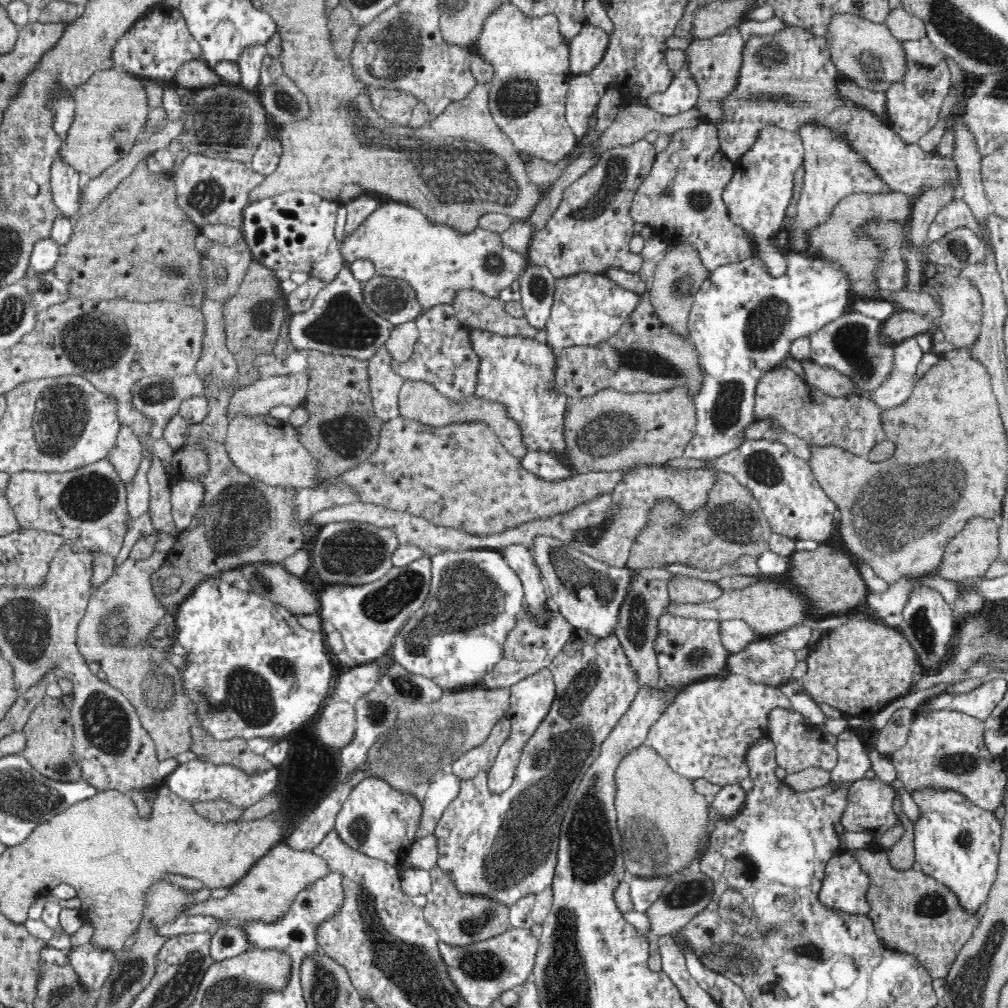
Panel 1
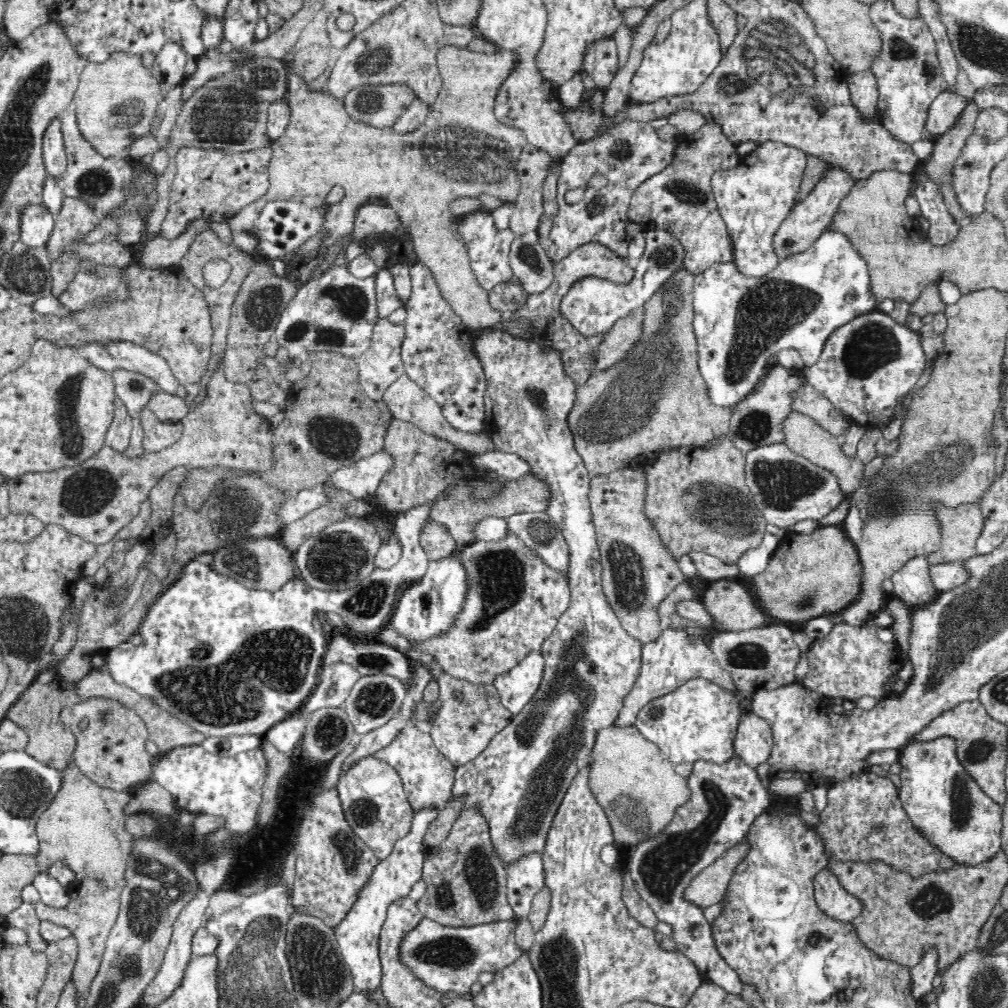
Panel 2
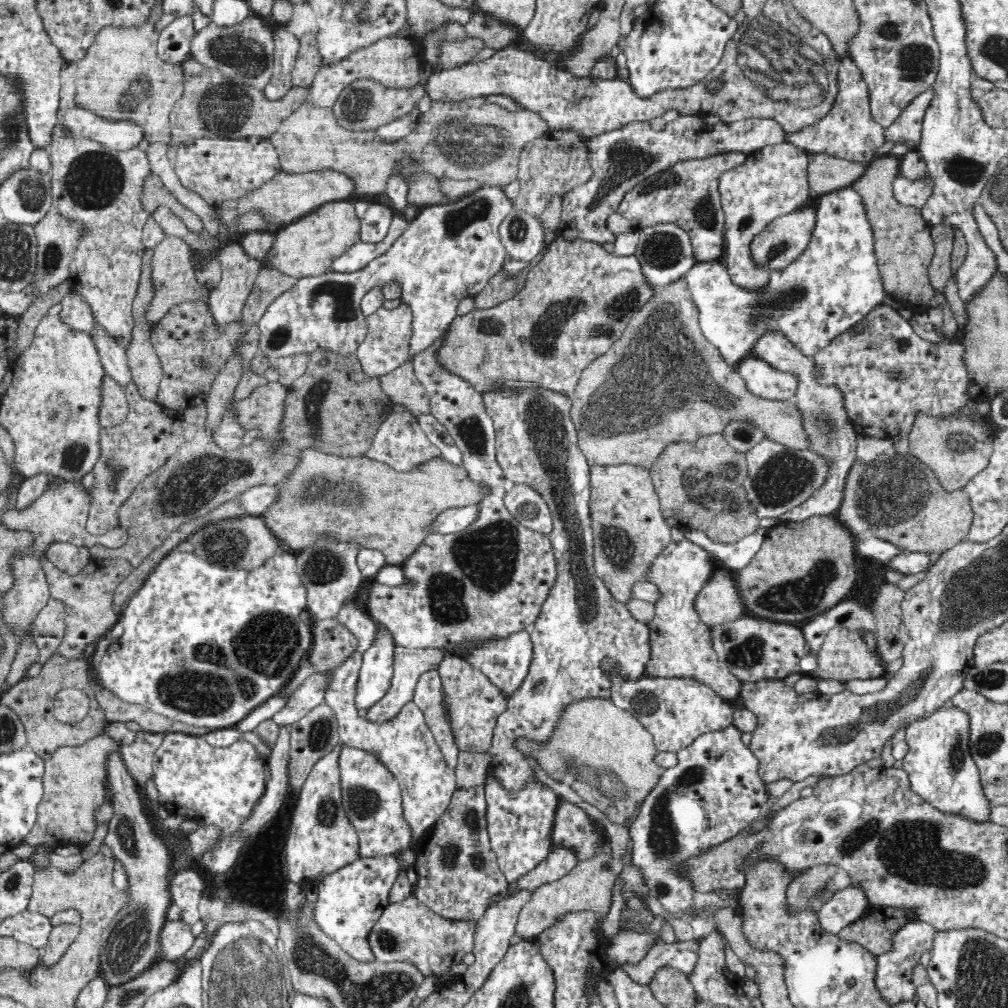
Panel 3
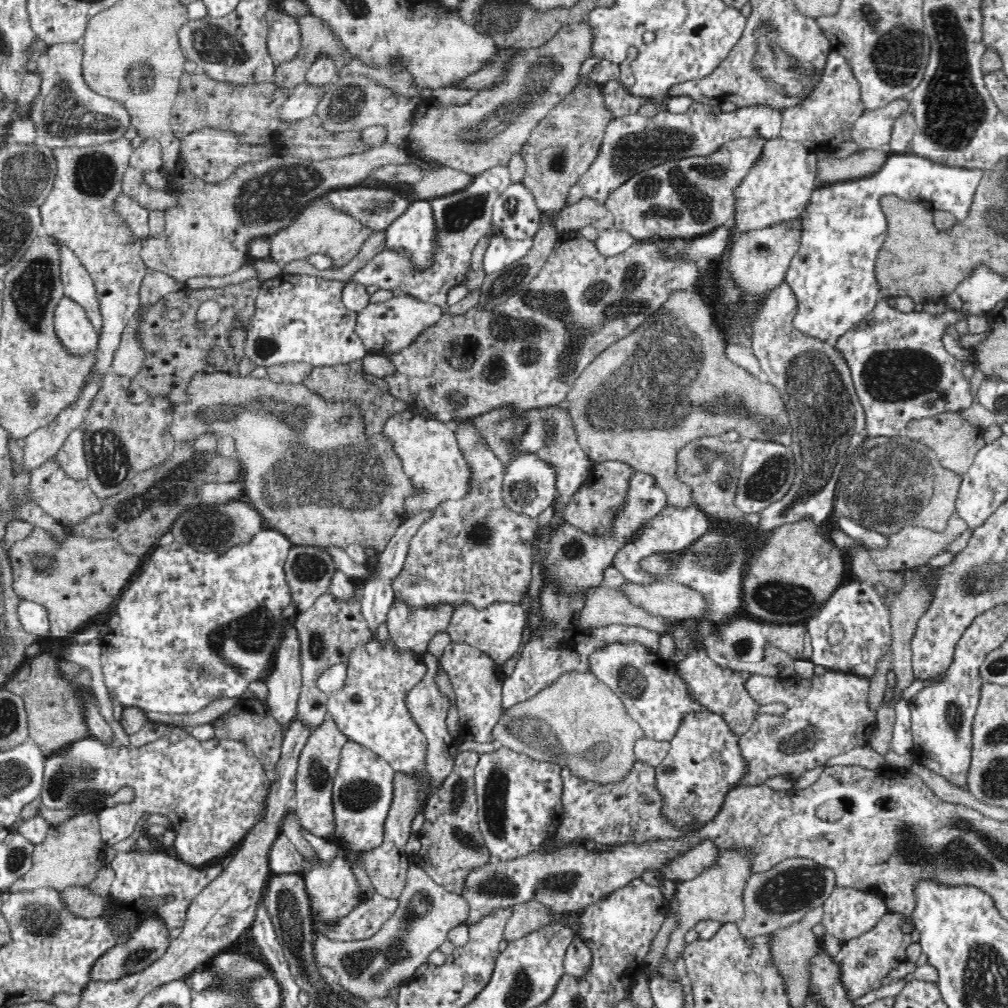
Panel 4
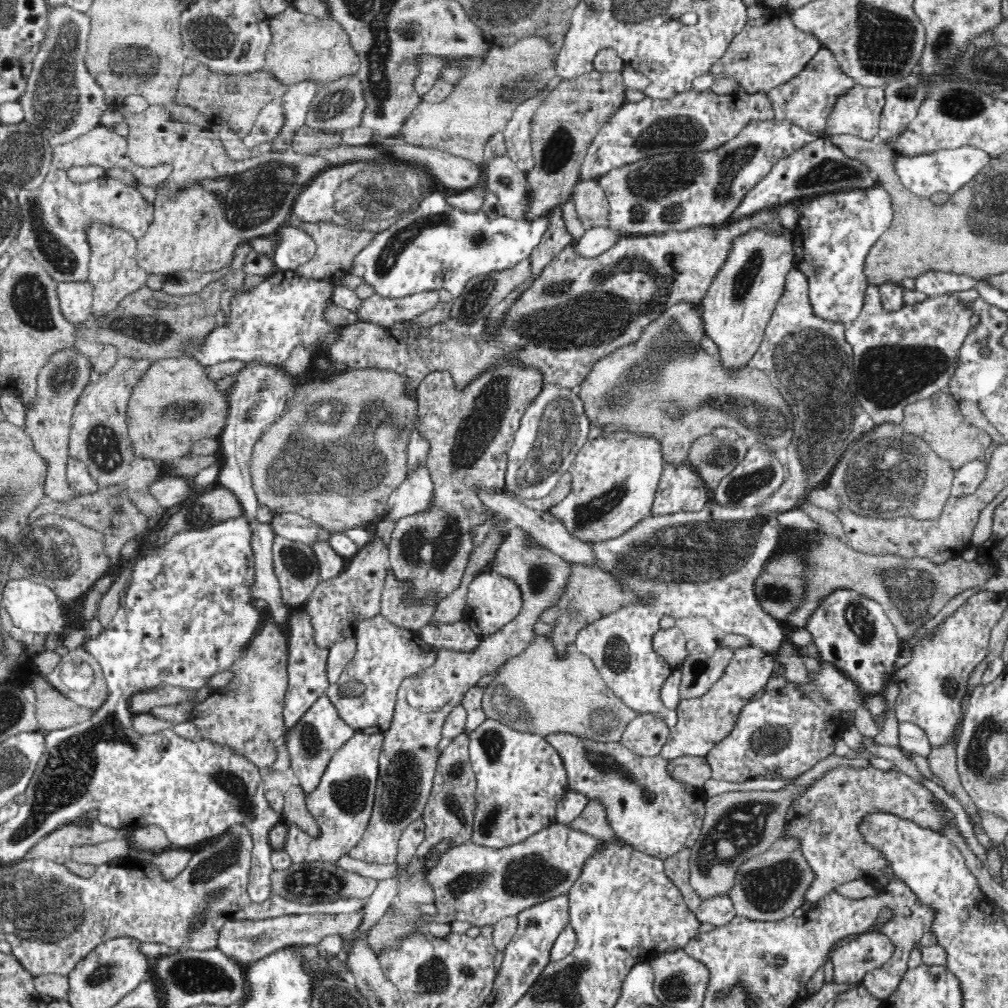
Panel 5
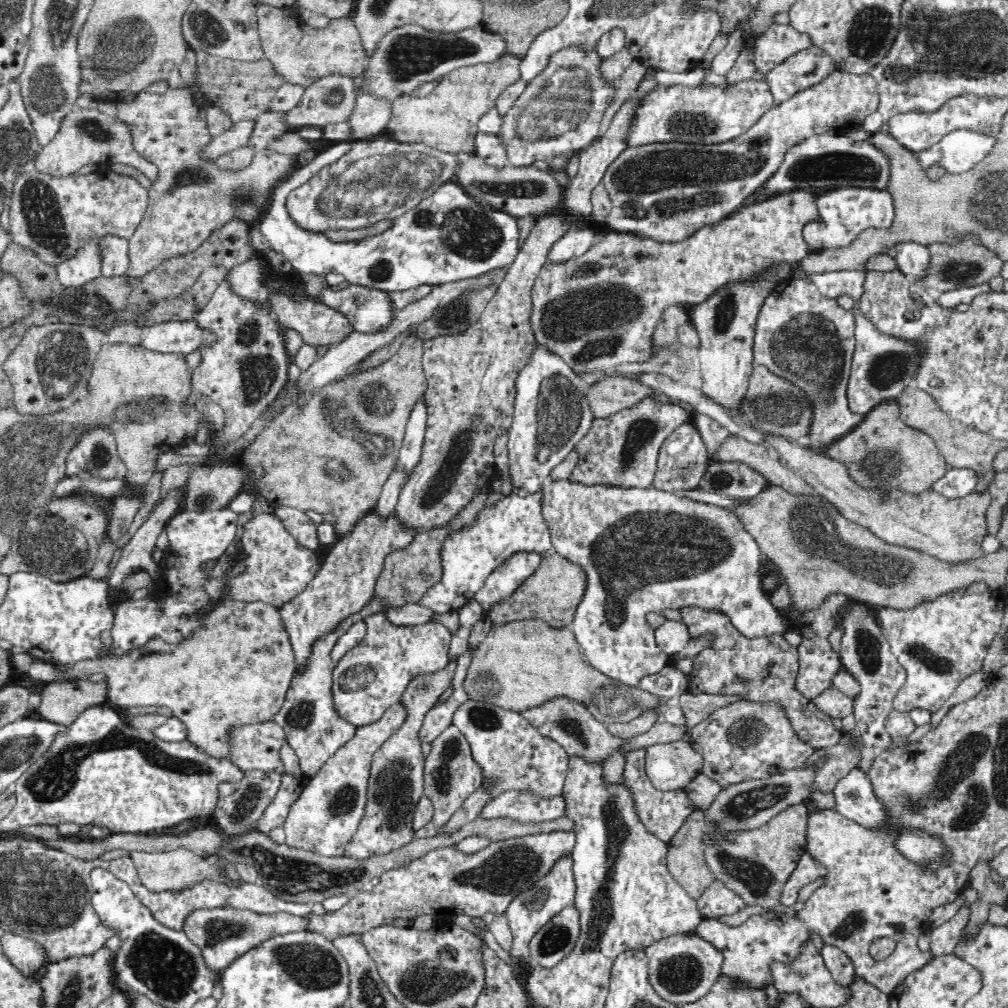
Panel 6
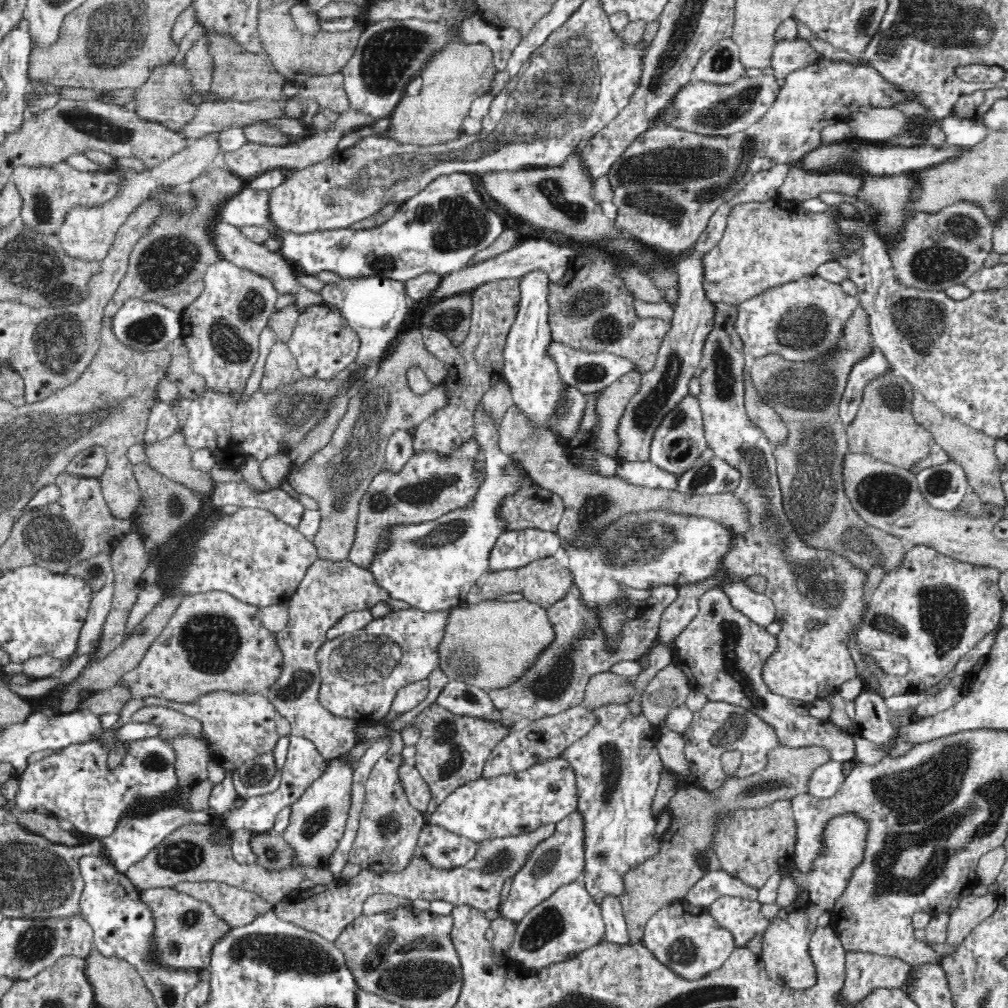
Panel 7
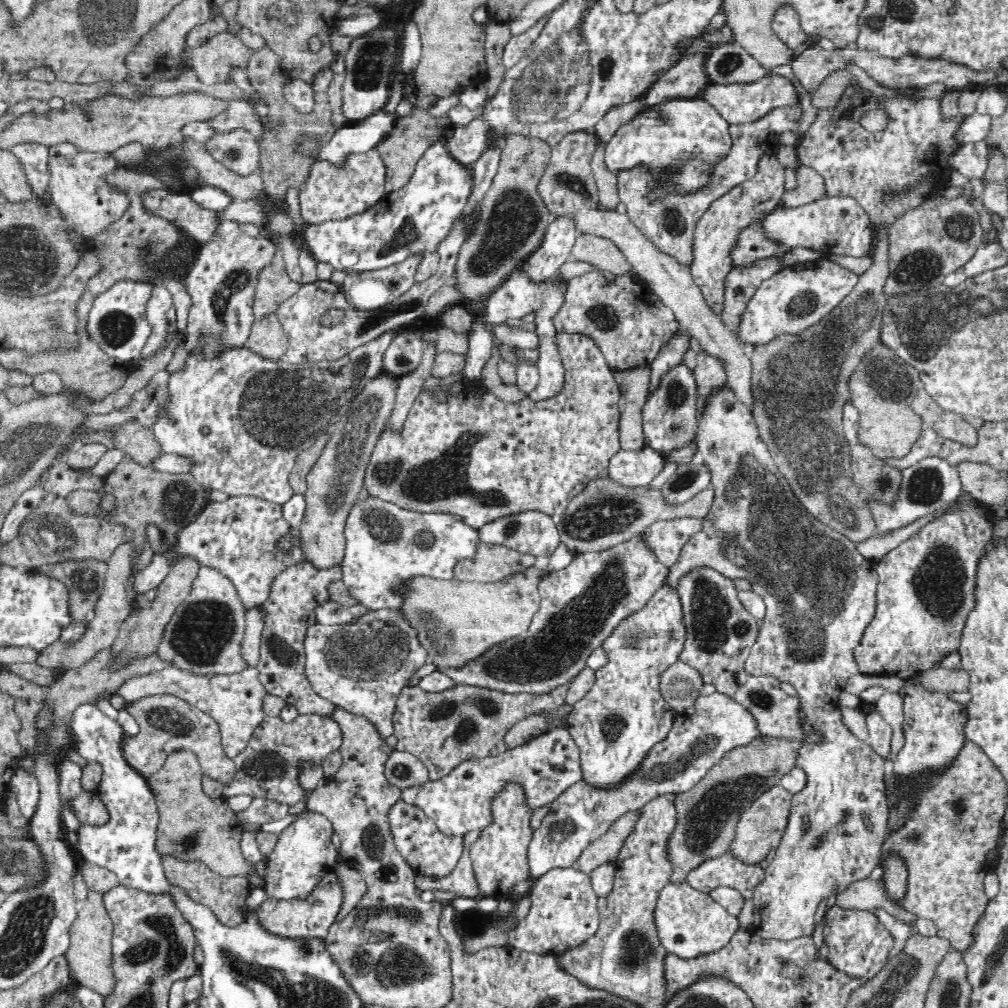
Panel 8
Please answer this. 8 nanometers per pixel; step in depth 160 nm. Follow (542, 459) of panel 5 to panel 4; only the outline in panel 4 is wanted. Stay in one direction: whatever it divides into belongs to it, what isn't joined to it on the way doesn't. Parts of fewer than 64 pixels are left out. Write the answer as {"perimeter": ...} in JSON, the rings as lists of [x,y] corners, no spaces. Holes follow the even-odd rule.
{"perimeter":[[[533,452],[520,454],[511,460],[502,480],[502,499],[512,512],[537,520],[540,514],[549,508],[554,496],[555,470],[551,464],[540,460]]]}

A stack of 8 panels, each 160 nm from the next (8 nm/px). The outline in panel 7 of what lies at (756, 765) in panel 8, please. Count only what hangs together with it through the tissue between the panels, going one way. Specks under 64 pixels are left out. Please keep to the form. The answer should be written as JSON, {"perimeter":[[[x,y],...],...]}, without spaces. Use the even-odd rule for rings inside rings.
{"perimeter":[[[781,744],[768,752],[764,770],[754,772],[746,778],[736,778],[741,753],[738,750],[727,751],[721,756],[726,780],[720,789],[708,794],[690,788],[678,790],[669,800],[671,823],[662,836],[660,850],[646,862],[630,868],[624,874],[624,894],[620,899],[626,929],[632,942],[636,943],[643,937],[647,920],[664,904],[685,898],[690,885],[698,882],[704,874],[720,869],[718,857],[713,852],[713,832],[720,819],[731,815],[738,808],[760,808],[777,800],[792,800],[800,794],[808,793],[806,782],[810,774],[818,766],[832,760],[830,751],[824,747],[790,748]]]}

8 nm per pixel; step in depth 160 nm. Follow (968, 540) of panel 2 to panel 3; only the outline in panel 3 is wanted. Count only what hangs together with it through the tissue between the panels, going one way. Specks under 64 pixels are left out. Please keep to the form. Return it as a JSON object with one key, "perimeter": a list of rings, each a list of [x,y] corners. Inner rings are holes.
{"perimeter":[[[897,455],[888,459],[876,459],[862,468],[853,464],[845,480],[843,500],[838,512],[842,521],[852,533],[872,532],[878,538],[898,546],[907,553],[936,553],[942,555],[959,543],[967,541],[972,527],[974,512],[965,486],[948,491],[938,482],[934,471],[913,455]]]}

